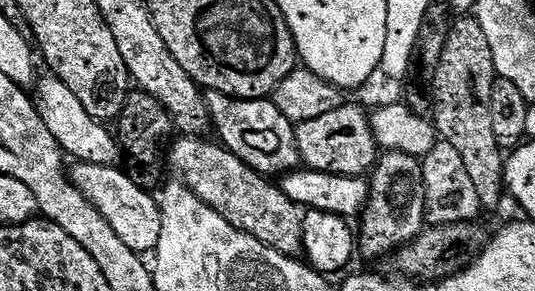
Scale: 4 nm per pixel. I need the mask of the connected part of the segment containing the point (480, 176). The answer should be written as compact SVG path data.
M460 17L453 22L450 37L446 41L446 49L442 49L442 61L438 61L438 73L434 73L434 85L430 92L432 97L431 114L434 116L435 128L443 142L454 145L462 162L466 164L466 173L470 173L470 181L474 181L474 189L478 189L480 202L485 208L492 207L505 194L504 164L505 152L498 145L498 137L494 137L494 120L490 117L490 96L494 90L494 81L498 78L494 69L494 57L490 53L490 41L486 41L486 33L482 33L482 25L474 17Z

